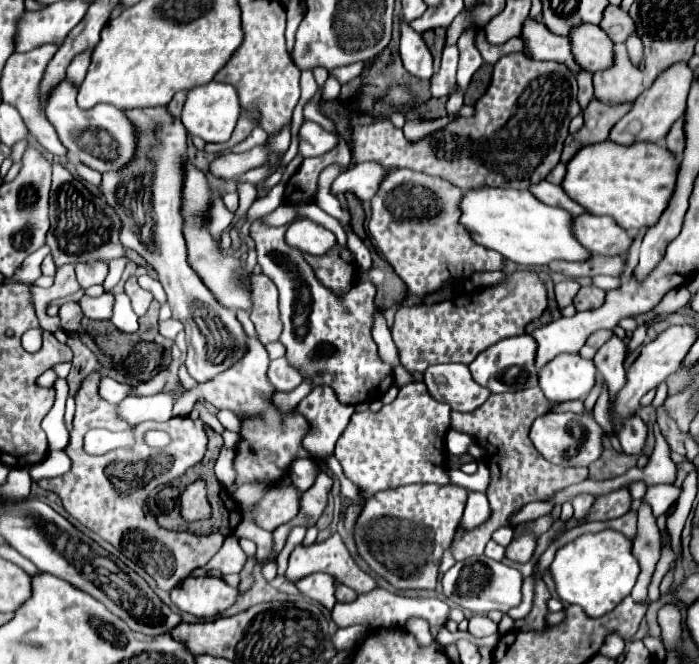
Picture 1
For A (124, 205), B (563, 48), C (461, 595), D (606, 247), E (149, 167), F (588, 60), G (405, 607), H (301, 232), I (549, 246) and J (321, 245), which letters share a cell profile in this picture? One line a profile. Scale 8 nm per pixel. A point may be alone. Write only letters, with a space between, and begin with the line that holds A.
A E
B
C
D
F
G
H J
I

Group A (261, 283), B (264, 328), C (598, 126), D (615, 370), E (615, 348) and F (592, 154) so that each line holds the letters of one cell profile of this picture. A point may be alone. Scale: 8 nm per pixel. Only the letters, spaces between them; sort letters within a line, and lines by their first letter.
A B
C
D E
F

